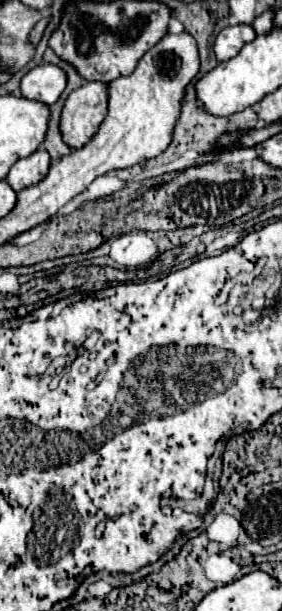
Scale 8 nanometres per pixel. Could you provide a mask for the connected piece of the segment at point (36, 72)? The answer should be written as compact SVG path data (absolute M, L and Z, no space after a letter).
M43 62L31 68L21 80L21 94L29 100L39 100L45 104L55 104L65 90L67 76L57 64Z

